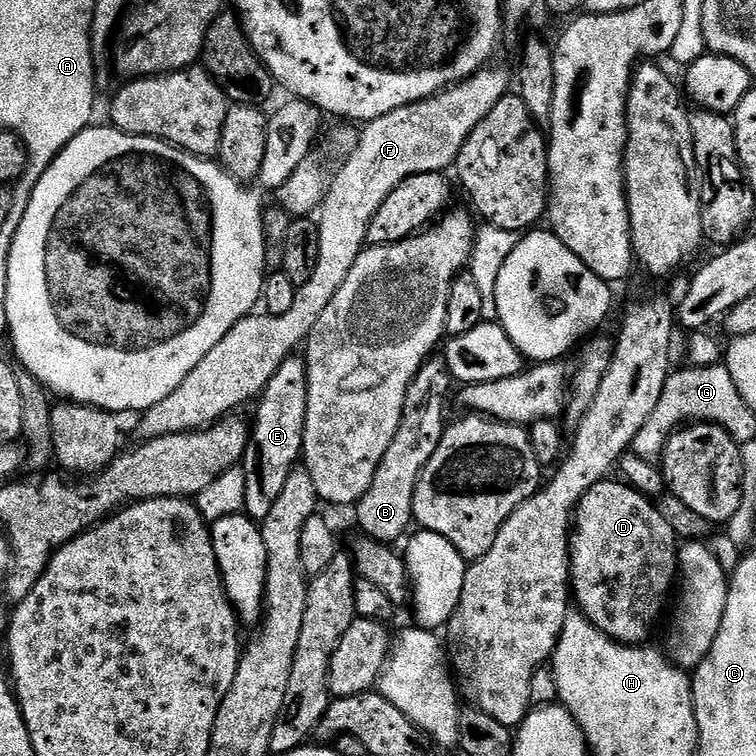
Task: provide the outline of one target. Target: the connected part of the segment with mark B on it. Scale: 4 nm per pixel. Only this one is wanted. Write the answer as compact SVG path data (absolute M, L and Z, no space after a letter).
M429 358L418 370L414 382L410 382L398 434L394 434L394 442L390 442L374 474L370 490L366 490L364 497L354 506L356 520L360 523L359 531L370 539L395 545L396 539L400 535L403 537L409 531L408 527L413 527L412 503L416 480L426 462L434 458L434 450L438 450L438 442L442 442L444 437L444 415L448 412L448 395L452 387L452 371L448 368L448 361L443 358Z

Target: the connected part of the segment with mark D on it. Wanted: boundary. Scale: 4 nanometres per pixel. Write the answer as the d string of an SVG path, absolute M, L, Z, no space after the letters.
M609 478L591 488L580 499L580 506L574 513L574 527L570 533L570 592L575 607L593 626L602 630L602 634L619 644L640 646L651 641L648 639L664 608L664 599L673 595L678 580L678 537L649 497L636 492L627 482L617 480Z

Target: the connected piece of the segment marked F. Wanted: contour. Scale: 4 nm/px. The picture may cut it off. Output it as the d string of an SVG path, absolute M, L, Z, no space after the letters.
M485 66L460 83L449 84L436 96L419 100L410 106L396 108L390 114L377 120L369 120L363 125L364 132L362 128L356 147L345 155L348 157L345 158L344 165L337 172L335 169L328 186L328 193L324 195L324 202L318 209L320 225L318 266L314 266L314 274L310 276L310 282L297 287L294 310L289 310L281 316L249 314L241 318L228 331L226 338L222 338L222 342L218 342L218 346L214 346L214 350L210 350L210 354L206 354L206 358L202 358L202 362L198 362L194 370L190 370L182 386L178 386L178 390L174 390L170 398L162 398L158 406L150 406L143 412L139 417L141 441L153 440L159 436L173 436L179 432L194 432L209 427L216 421L224 419L225 416L235 413L239 409L236 408L239 404L244 404L247 400L255 401L259 397L264 387L270 382L270 378L274 378L274 370L278 370L278 366L282 366L282 362L286 362L286 358L299 349L296 348L299 344L301 347L307 341L318 318L322 318L322 310L326 310L326 306L334 302L334 294L338 294L342 282L346 282L346 274L354 270L354 262L358 262L361 252L368 244L370 222L374 222L374 214L378 214L378 206L382 206L382 202L390 198L395 188L402 182L406 182L406 178L427 172L443 173L451 169L456 163L466 138L470 138L478 122L482 122L482 118L486 118L486 114L490 114L490 110L494 110L494 106L498 106L498 102L502 102L502 98L509 95L507 74L500 68L492 67Z

